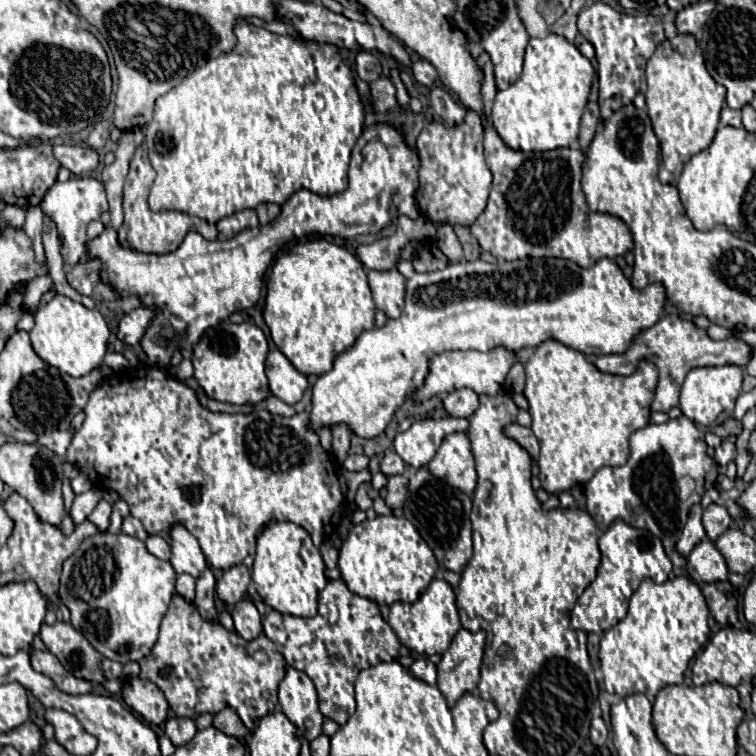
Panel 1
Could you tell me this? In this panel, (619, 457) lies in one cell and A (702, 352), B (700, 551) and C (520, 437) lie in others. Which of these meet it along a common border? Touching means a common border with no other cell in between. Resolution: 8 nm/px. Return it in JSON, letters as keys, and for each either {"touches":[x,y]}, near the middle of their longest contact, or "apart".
{"A":{"touches":[633,373]},"B":"apart","C":{"touches":[537,440]}}

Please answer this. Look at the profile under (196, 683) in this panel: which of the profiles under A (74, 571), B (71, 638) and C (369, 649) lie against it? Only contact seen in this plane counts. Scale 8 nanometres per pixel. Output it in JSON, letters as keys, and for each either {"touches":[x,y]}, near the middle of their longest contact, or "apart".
{"A":{"touches":[159,628]},"B":"apart","C":{"touches":[276,648]}}

